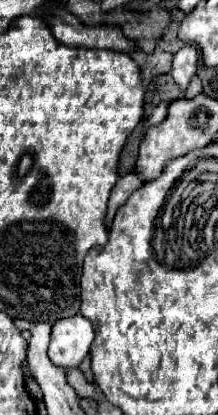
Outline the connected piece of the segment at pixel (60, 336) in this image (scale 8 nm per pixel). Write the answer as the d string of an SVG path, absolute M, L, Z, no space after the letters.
M81 314L63 318L53 324L49 358L55 366L75 368L89 354L89 348L95 340L95 326Z

